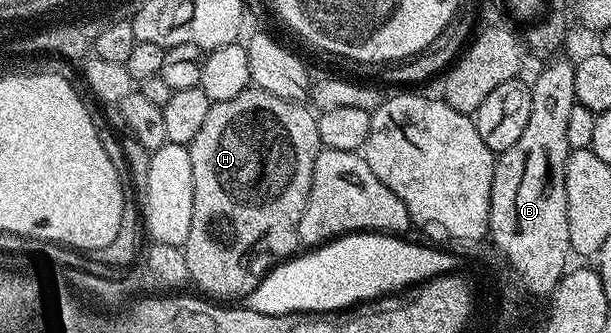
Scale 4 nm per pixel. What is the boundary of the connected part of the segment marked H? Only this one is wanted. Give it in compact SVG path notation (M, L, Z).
M251 87L245 89L240 95L236 95L236 99L213 102L207 117L204 119L204 124L200 126L200 131L196 131L196 139L190 141L188 148L192 159L192 187L194 190L192 191L192 227L188 227L188 239L184 246L184 252L187 259L188 278L191 282L195 281L203 289L203 291L201 290L203 294L213 295L218 299L229 298L226 297L229 293L236 292L245 283L246 272L250 269L246 260L253 253L275 253L278 259L286 259L295 252L295 250L293 251L294 248L299 248L298 228L300 227L300 219L304 215L304 207L308 203L314 164L323 148L318 134L318 118L309 108L306 110L306 107L305 104L297 101L285 101L268 91Z

